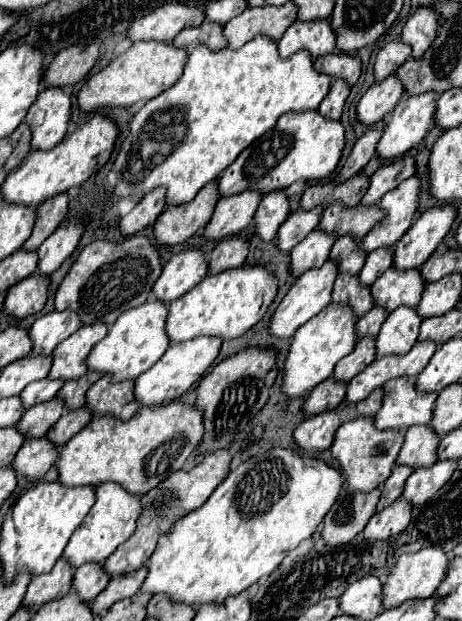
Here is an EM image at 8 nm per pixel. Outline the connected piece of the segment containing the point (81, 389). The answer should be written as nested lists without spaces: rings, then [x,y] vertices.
[[[88,372],[84,378],[78,378],[78,380],[66,380],[62,390],[58,392],[58,396],[66,402],[66,408],[72,410],[72,408],[80,408],[86,404],[86,392],[88,388],[98,380],[102,378],[102,374],[94,374],[94,372]]]

